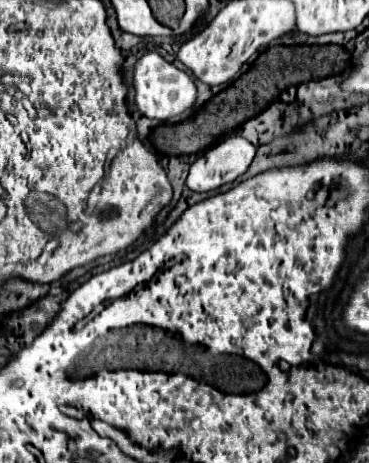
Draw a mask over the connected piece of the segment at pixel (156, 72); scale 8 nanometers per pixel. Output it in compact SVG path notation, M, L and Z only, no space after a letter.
M154 51L140 57L138 63L134 65L132 87L134 87L134 103L136 103L138 111L142 115L146 115L148 119L170 121L172 117L188 111L196 101L196 85L194 85L192 77L188 73L180 71L176 65L162 59Z

